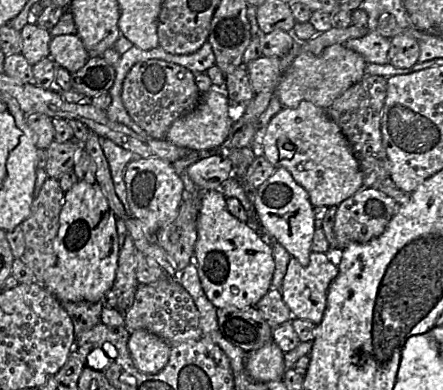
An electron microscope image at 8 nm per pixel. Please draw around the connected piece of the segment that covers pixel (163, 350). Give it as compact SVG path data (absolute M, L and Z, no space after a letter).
M136 329L130 333L128 350L139 371L157 374L168 363L171 345L145 329Z

